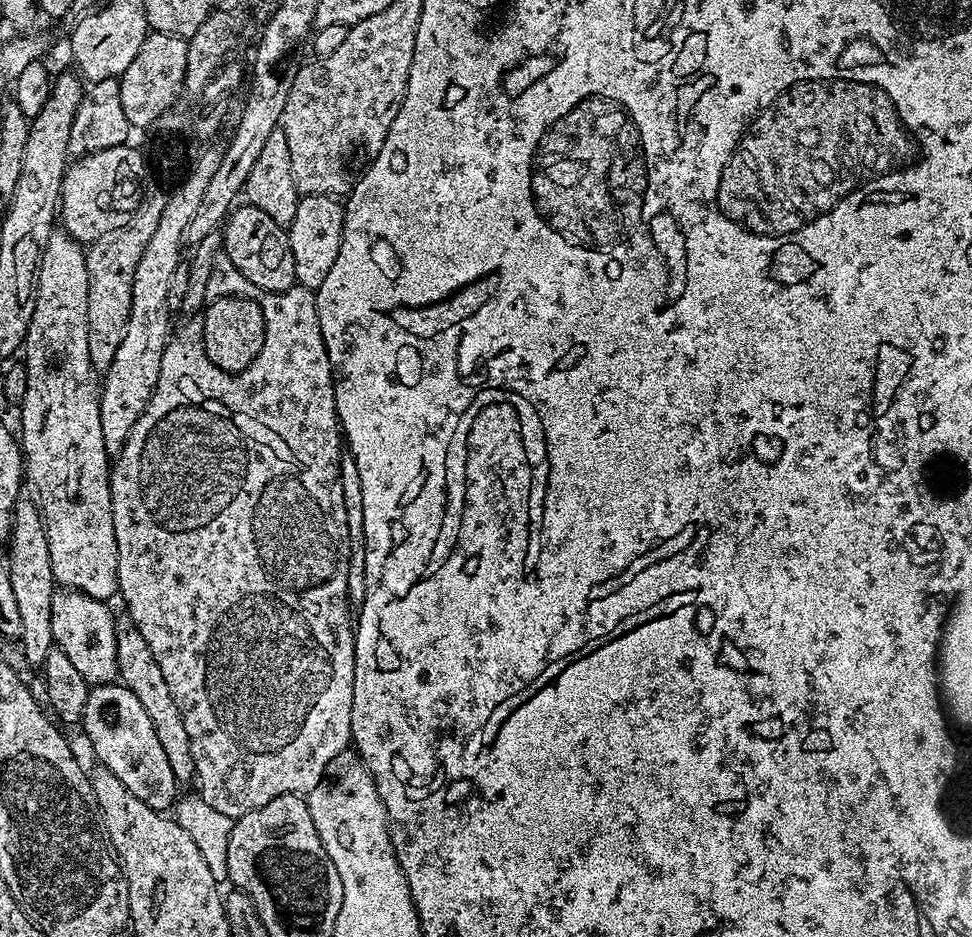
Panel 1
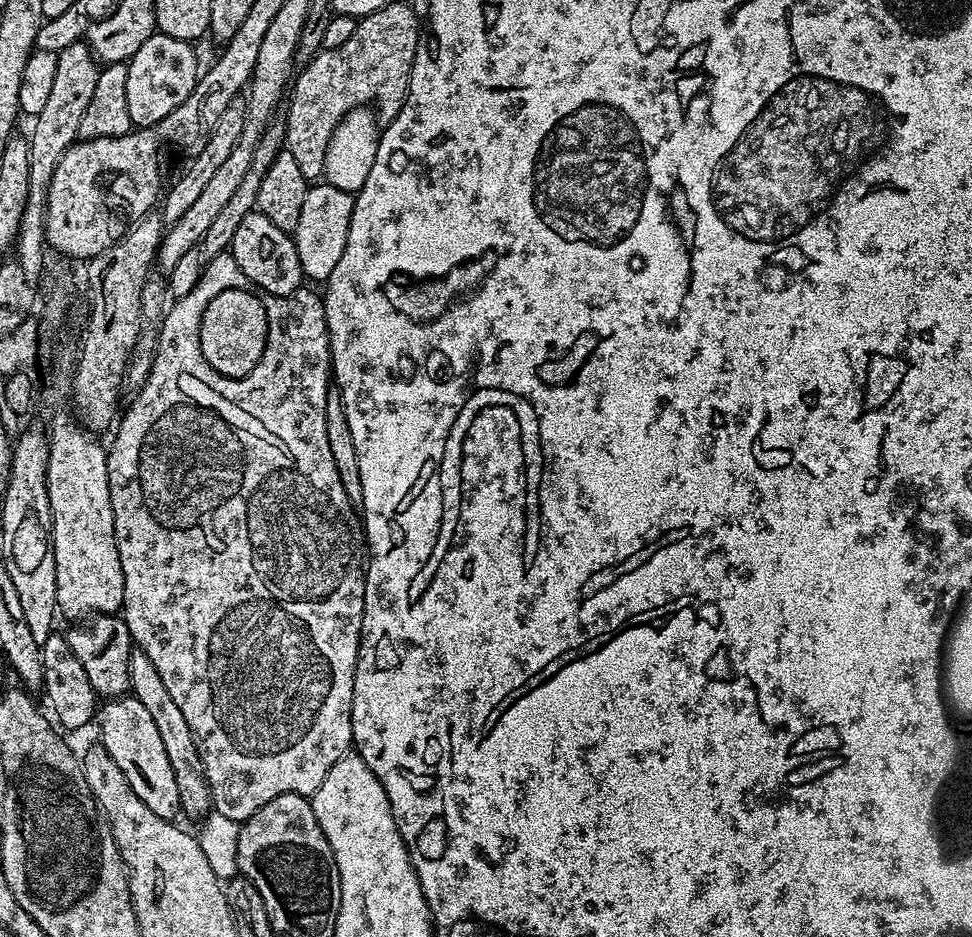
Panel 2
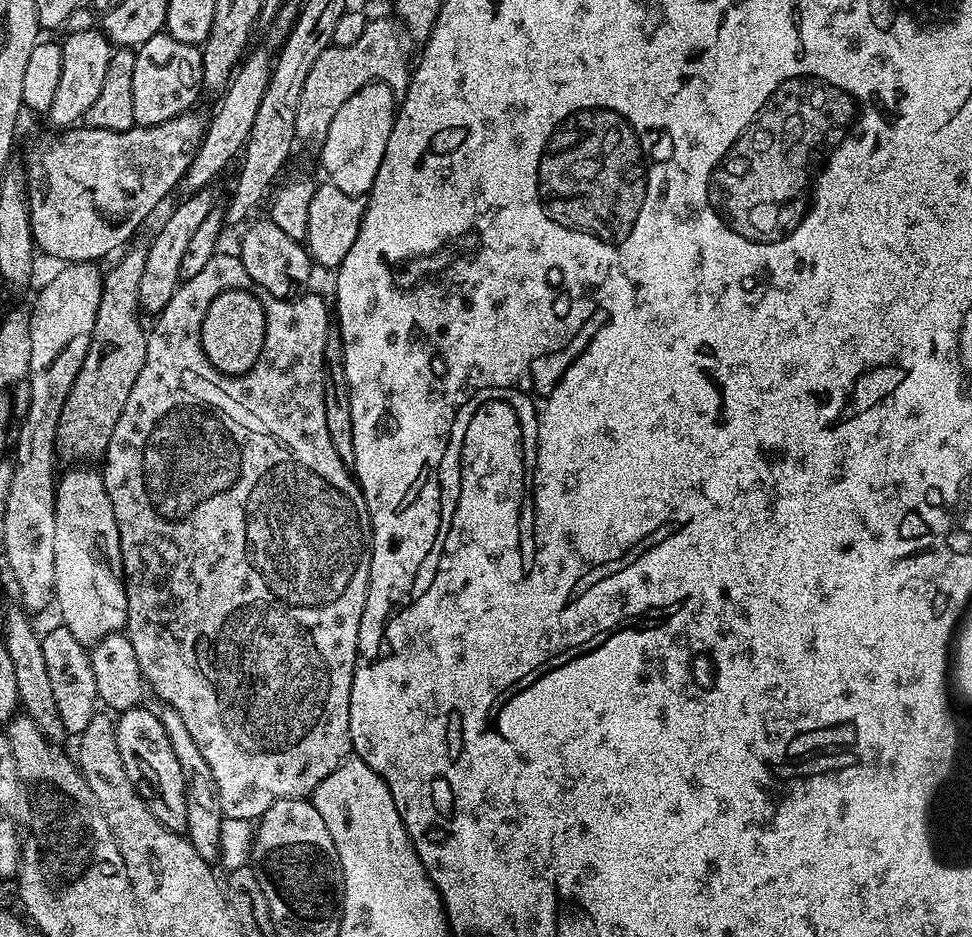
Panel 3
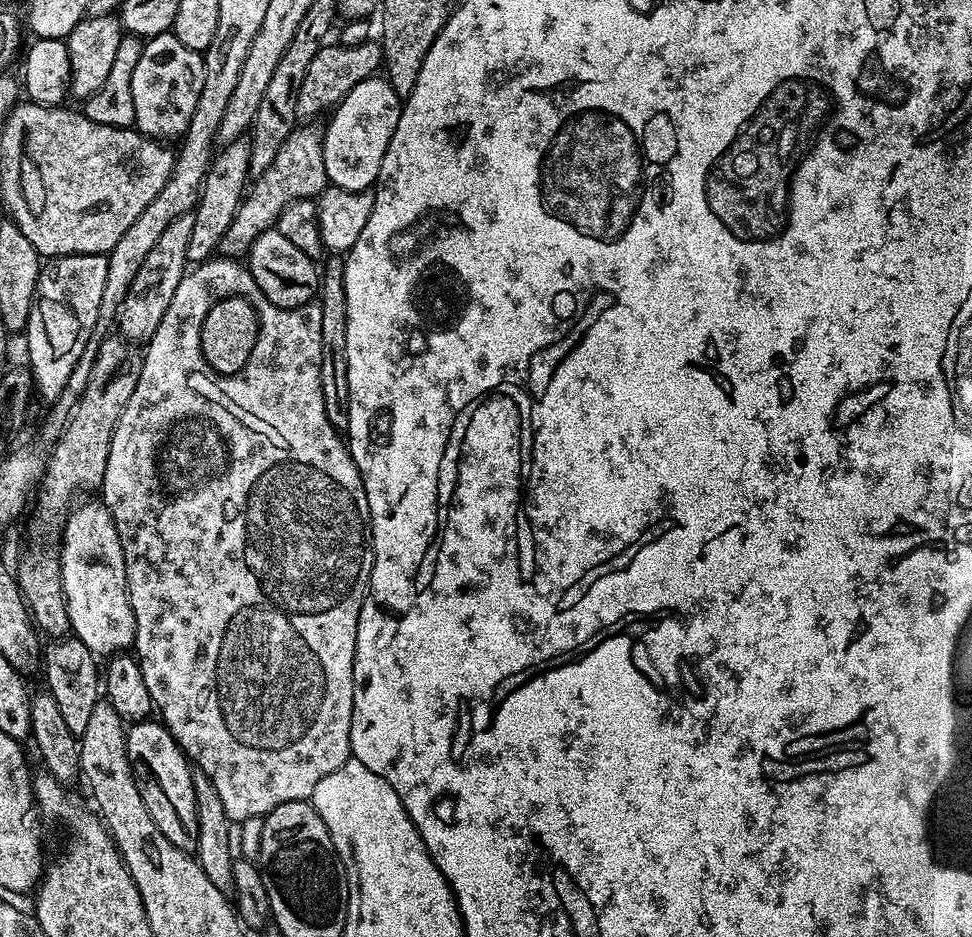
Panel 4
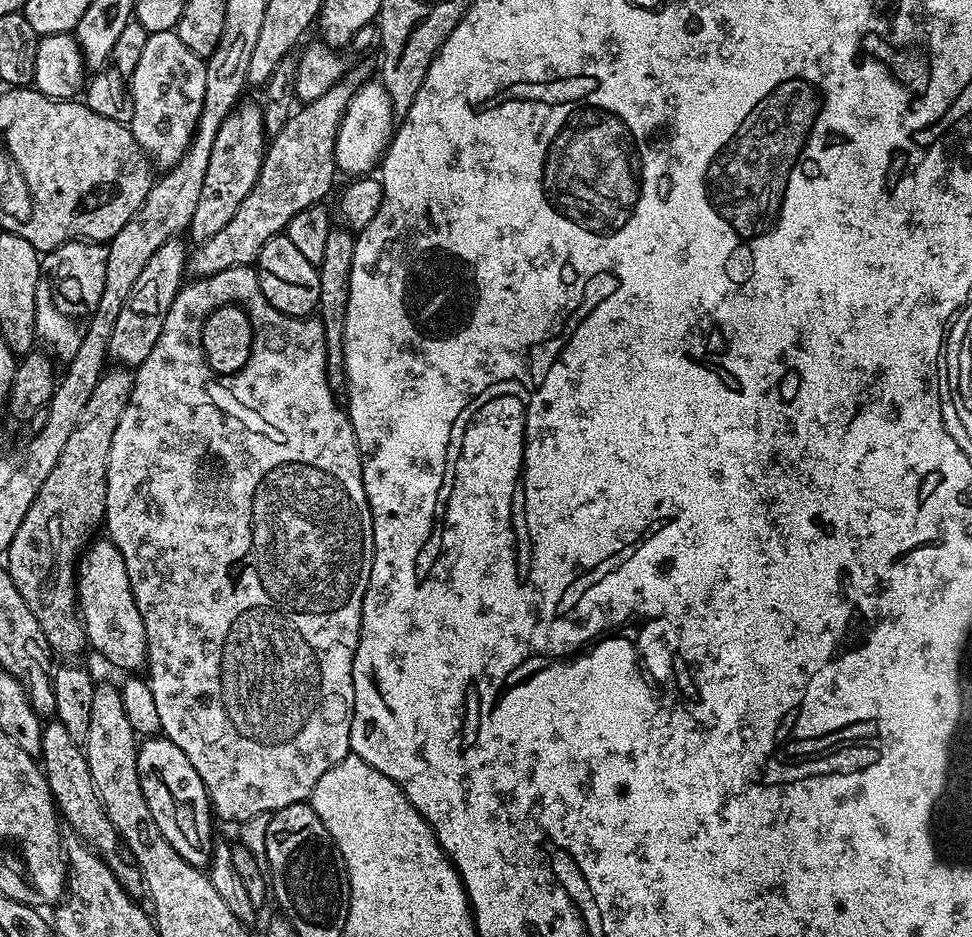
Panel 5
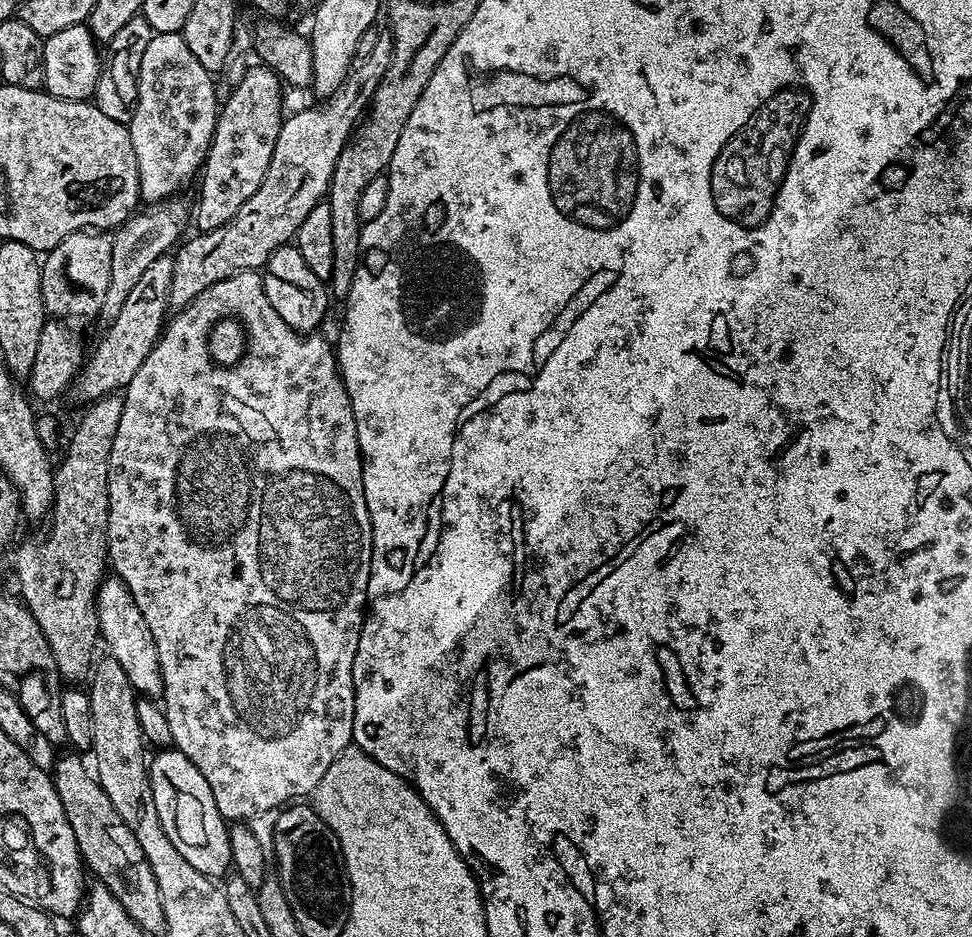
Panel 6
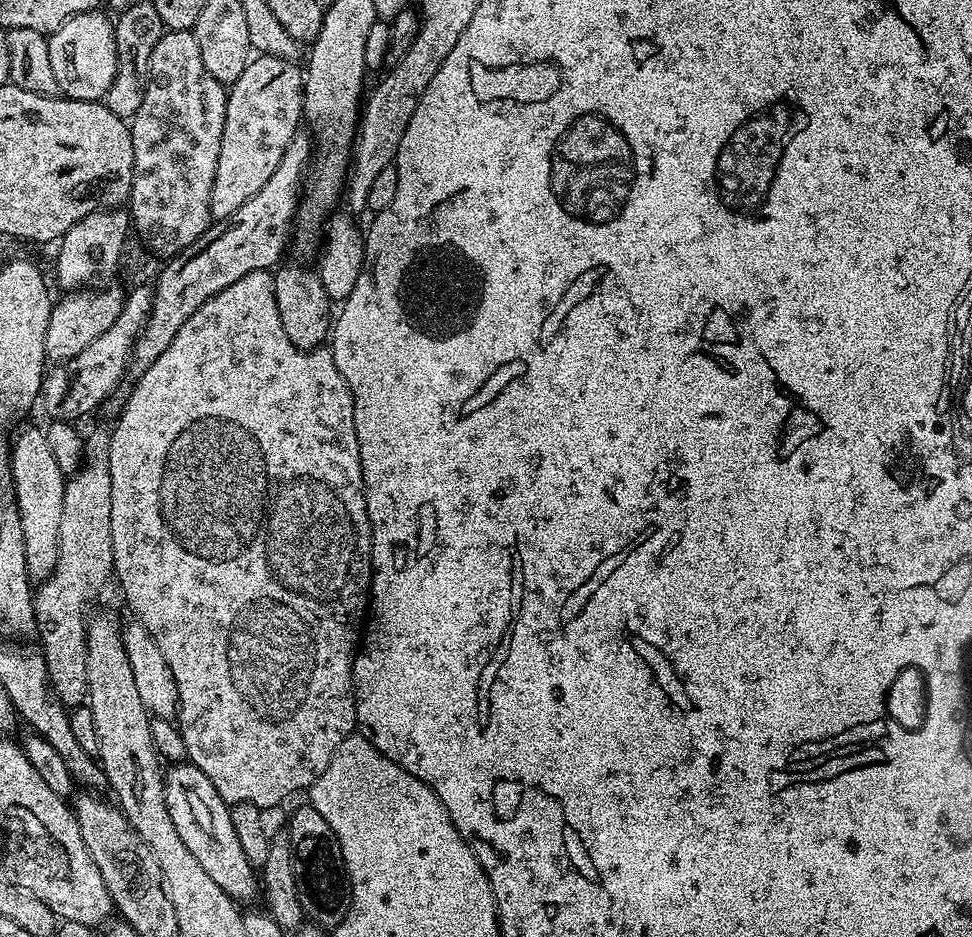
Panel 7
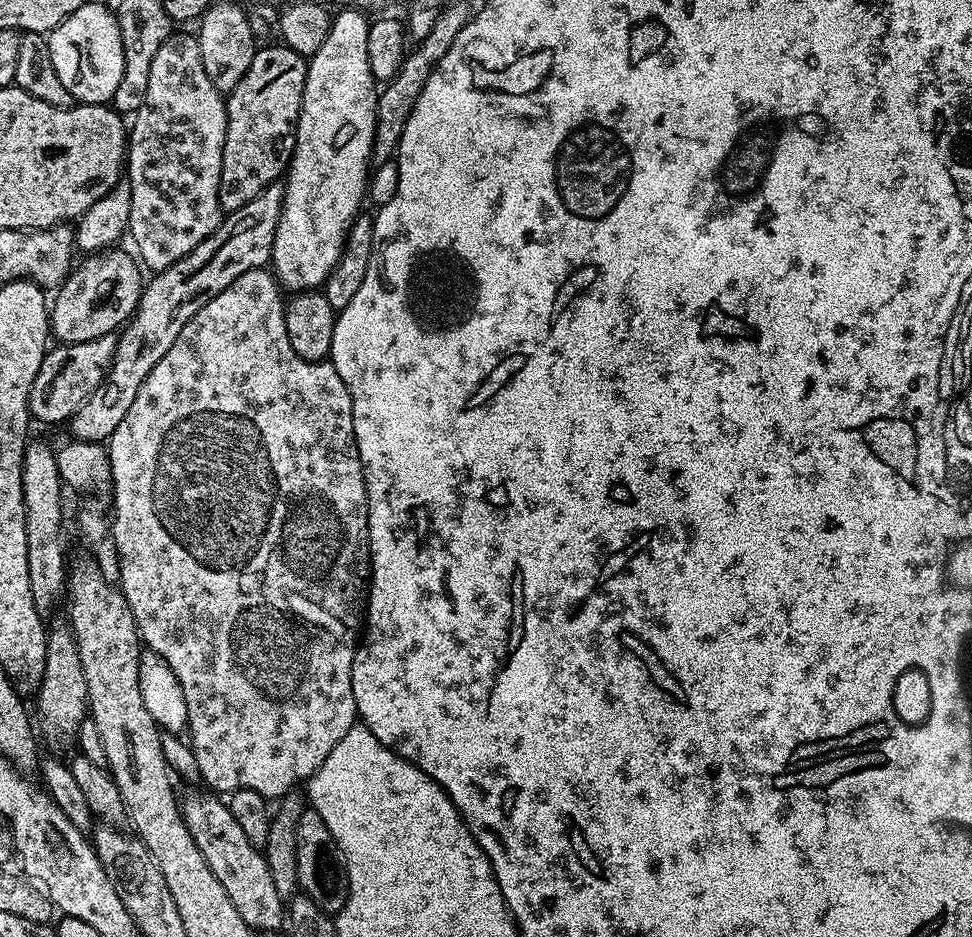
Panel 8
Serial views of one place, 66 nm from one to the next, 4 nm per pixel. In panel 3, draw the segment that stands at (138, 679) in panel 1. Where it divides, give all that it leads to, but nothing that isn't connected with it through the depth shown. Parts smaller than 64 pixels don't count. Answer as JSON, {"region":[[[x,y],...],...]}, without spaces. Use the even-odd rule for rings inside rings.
{"region":[[[167,706],[161,707],[161,709],[158,712],[160,721],[166,730],[166,738],[170,738],[170,746],[174,749],[174,758],[178,758],[178,767],[182,770],[186,782],[186,826],[184,832],[194,846],[194,850],[198,850],[198,854],[203,860],[219,861],[219,839],[225,815],[218,798],[218,786],[214,782],[214,774],[210,774],[210,766],[206,762],[206,758],[202,758],[202,750],[198,750],[194,738],[190,738],[190,730],[186,730],[178,712]]]}

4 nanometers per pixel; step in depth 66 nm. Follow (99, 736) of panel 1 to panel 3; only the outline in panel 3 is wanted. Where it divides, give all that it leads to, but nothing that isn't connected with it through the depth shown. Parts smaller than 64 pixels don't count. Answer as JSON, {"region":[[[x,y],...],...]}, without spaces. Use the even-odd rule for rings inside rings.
{"region":[[[147,706],[131,708],[119,713],[116,720],[118,754],[122,754],[122,766],[134,786],[134,790],[146,802],[146,806],[172,832],[184,832],[186,826],[186,782],[174,758],[174,749],[159,715]]]}

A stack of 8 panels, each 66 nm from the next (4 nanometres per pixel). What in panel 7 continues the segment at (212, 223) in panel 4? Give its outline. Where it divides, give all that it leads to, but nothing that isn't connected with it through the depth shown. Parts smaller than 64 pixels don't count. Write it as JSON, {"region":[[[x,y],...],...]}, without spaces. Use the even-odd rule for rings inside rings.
{"region":[[[257,55],[249,59],[227,93],[222,146],[218,146],[218,166],[214,169],[214,184],[210,186],[213,221],[230,218],[238,206],[246,206],[246,202],[266,186],[270,174],[278,170],[282,154],[286,154],[302,124],[304,72],[297,61]]]}

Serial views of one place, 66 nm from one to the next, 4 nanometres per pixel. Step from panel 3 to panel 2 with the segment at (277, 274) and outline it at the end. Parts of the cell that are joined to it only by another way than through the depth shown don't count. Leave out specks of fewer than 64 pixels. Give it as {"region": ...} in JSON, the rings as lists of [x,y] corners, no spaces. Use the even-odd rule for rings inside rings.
{"region":[[[258,210],[242,218],[232,239],[230,251],[242,274],[246,274],[249,285],[255,286],[261,293],[270,296],[289,296],[301,287],[300,280],[305,279],[302,266],[298,262],[295,239],[289,233],[278,230],[278,226],[274,226],[274,222],[270,222],[270,218],[266,218]]]}

